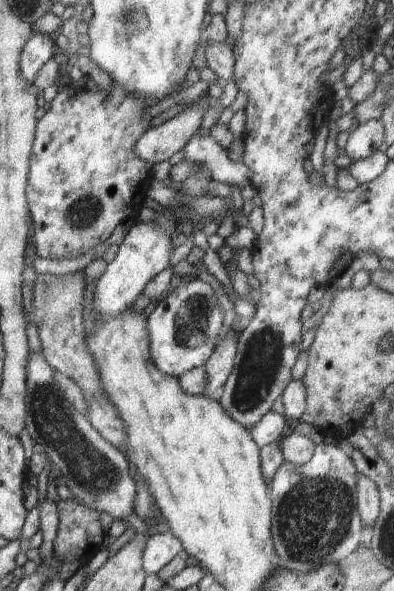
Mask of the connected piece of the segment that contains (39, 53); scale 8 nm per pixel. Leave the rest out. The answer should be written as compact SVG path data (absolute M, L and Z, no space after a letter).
M32 34L23 45L19 59L19 72L21 76L33 84L39 69L51 59L57 51L55 36L49 34Z

